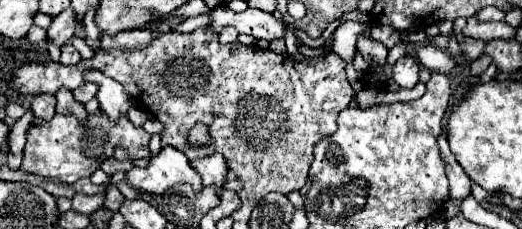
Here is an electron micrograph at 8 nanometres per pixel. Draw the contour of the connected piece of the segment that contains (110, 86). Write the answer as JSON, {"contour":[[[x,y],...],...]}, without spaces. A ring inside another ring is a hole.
{"contour":[[[99,71],[87,73],[87,81],[99,85],[97,99],[99,99],[99,105],[101,105],[103,113],[111,121],[119,121],[133,107],[133,101],[129,99],[129,95],[125,93],[125,89],[117,81],[111,81],[109,77],[101,75]]]}

